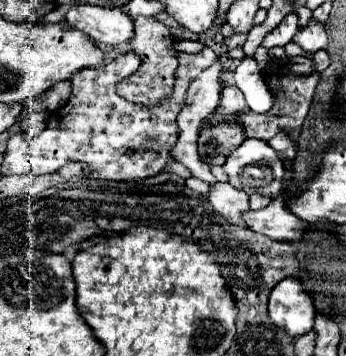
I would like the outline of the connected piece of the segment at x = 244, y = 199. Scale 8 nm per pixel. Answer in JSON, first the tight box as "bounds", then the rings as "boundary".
{"bounds":[209,183,249,227],"boundary":[[[217,183],[217,185],[211,185],[209,201],[215,207],[215,211],[221,213],[229,223],[245,227],[241,219],[241,215],[249,211],[249,195],[245,191],[239,191],[229,183]]]}

